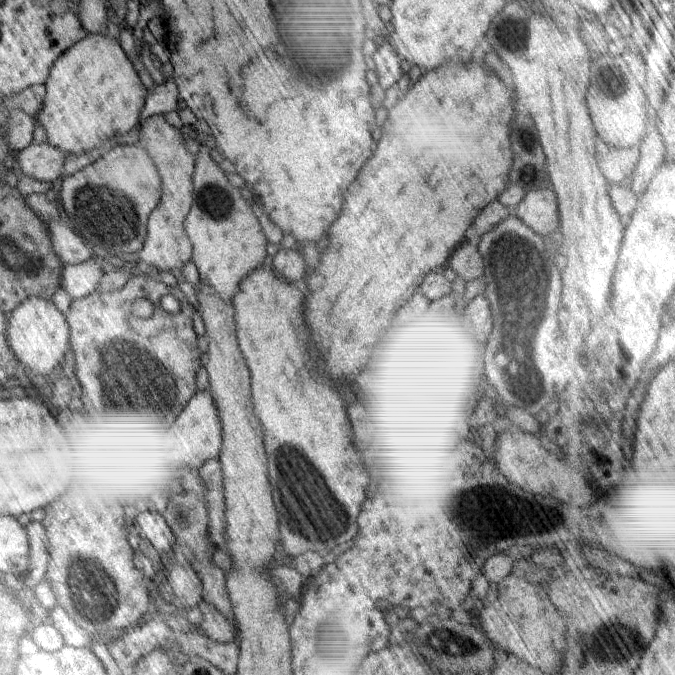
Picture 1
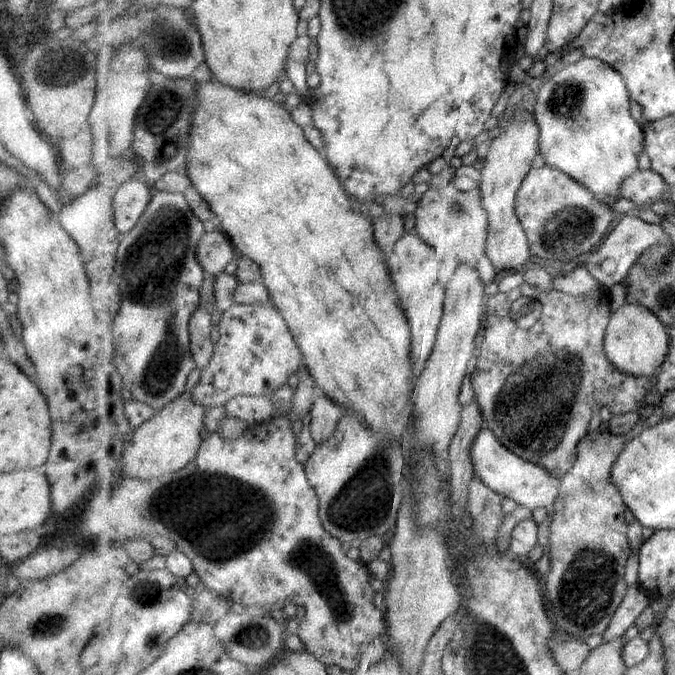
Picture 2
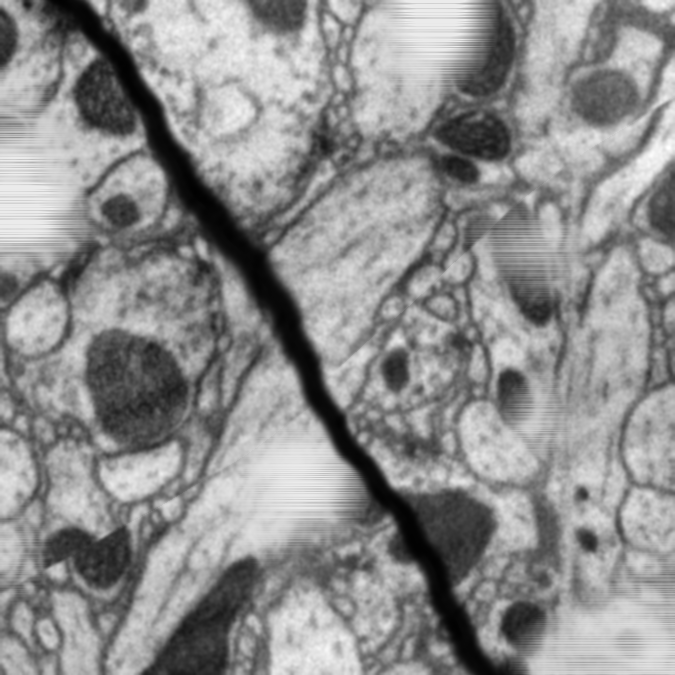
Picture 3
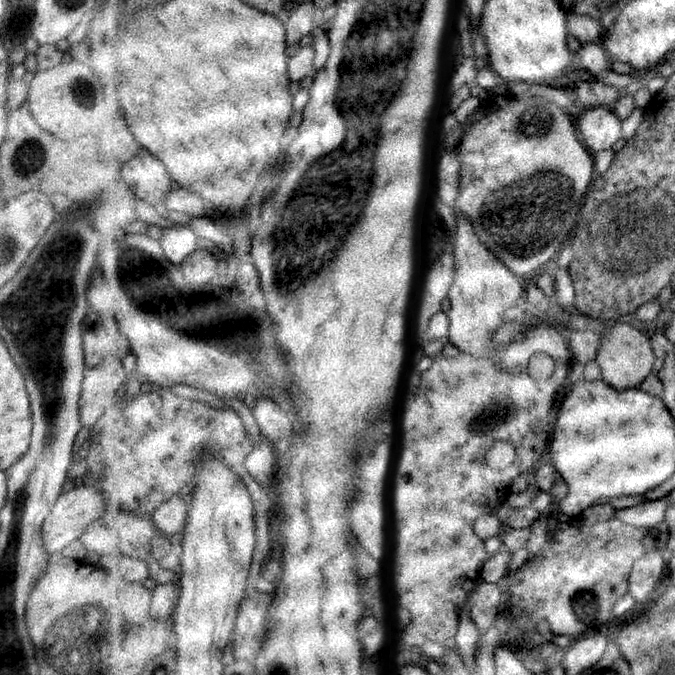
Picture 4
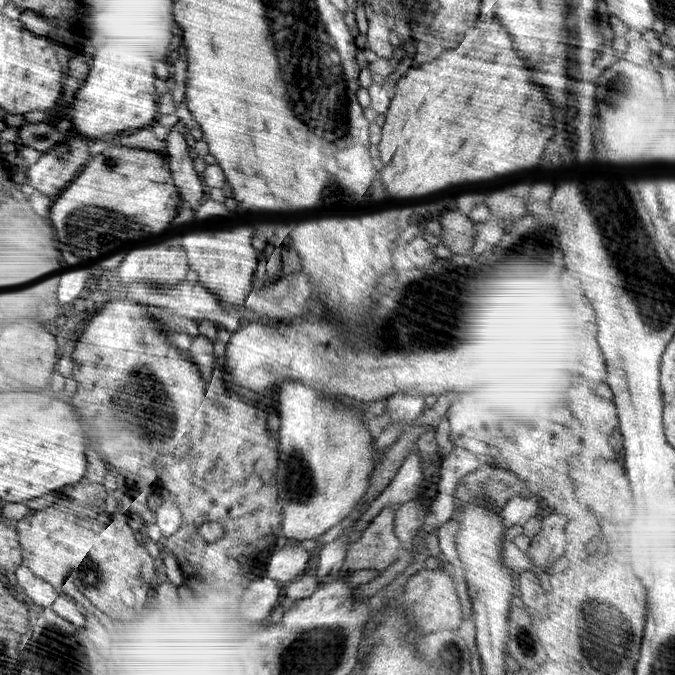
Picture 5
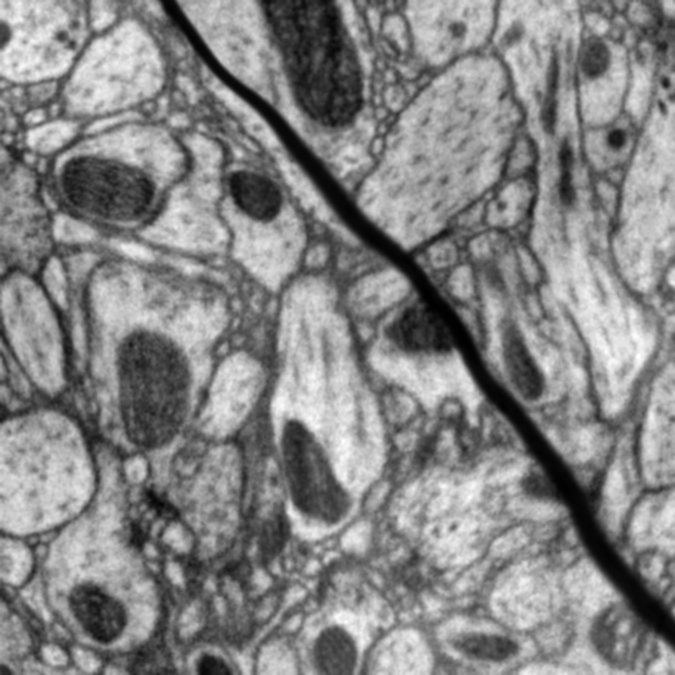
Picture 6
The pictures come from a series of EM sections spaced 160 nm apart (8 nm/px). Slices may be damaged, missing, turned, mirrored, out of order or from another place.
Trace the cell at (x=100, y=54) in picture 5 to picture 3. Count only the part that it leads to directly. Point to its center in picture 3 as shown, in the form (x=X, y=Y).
(x=93, y=123)

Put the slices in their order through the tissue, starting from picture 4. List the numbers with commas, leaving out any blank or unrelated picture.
4, 5, 6, 1, 2, 3

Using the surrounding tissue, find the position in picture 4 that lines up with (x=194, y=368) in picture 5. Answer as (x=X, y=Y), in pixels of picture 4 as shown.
(x=453, y=376)

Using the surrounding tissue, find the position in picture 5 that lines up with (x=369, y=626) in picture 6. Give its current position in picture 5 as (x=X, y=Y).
(x=373, y=600)

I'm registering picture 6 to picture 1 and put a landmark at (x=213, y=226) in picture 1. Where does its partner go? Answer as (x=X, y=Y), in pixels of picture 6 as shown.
(x=250, y=205)

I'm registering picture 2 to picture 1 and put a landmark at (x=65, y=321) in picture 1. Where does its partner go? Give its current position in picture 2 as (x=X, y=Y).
(x=606, y=334)

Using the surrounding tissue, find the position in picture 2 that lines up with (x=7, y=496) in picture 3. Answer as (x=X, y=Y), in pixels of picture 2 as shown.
(x=659, y=505)

